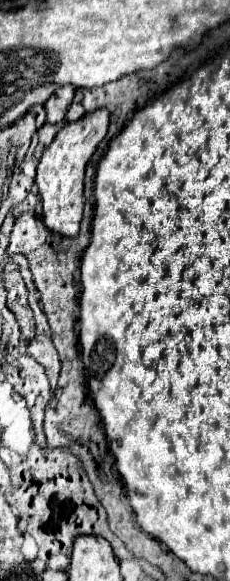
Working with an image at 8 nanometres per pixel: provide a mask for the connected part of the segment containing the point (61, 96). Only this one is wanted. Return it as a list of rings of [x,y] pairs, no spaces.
[[[58,87],[58,91],[54,91],[54,95],[50,95],[50,99],[44,103],[46,109],[46,121],[48,123],[62,123],[68,105],[72,103],[76,87]]]

